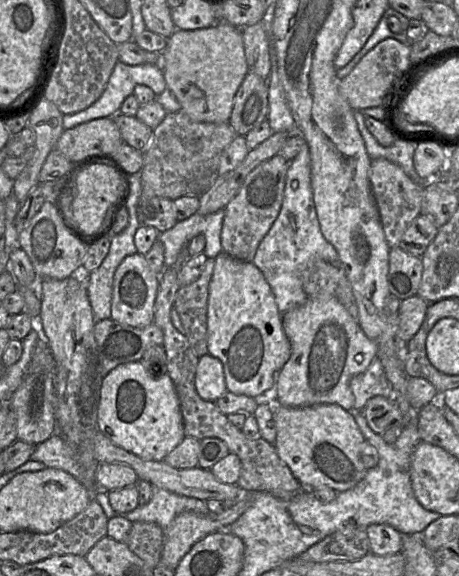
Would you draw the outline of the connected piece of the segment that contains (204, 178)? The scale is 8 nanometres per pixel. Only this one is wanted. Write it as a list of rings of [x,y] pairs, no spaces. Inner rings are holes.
[[[182,109],[167,113],[153,130],[150,148],[143,154],[140,171],[142,194],[175,200],[182,196],[200,196],[215,183],[224,150],[237,136],[229,122],[208,123],[191,120]]]

